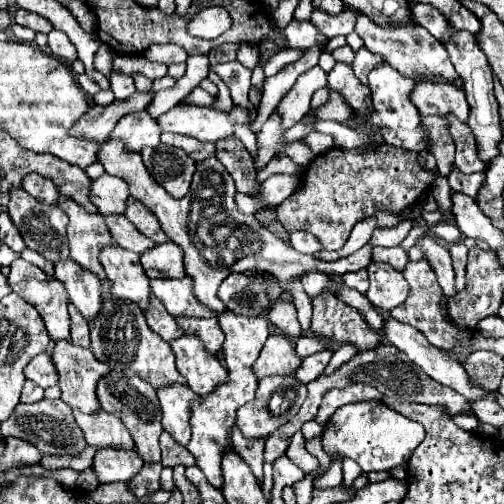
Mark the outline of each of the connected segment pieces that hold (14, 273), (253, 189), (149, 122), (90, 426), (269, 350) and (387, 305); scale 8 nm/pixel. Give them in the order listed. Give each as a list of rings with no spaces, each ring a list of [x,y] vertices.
[[[20,257],[10,265],[9,278],[7,280],[9,280],[13,292],[17,292],[21,298],[25,298],[29,304],[33,304],[39,310],[39,314],[41,314],[41,318],[43,318],[43,322],[47,326],[47,332],[49,332],[49,336],[51,336],[53,342],[57,342],[57,340],[69,340],[67,292],[65,292],[65,286],[57,278],[41,272],[40,268]]]
[[[231,136],[229,140],[217,140],[215,148],[217,148],[215,156],[227,168],[227,172],[233,176],[237,192],[255,196],[257,194],[257,184],[255,184],[257,170],[253,166],[251,154],[241,144],[241,140],[237,140],[235,136]]]
[[[133,112],[121,118],[109,138],[123,140],[129,152],[141,152],[145,146],[159,144],[159,126],[147,112]]]
[[[77,410],[73,414],[75,414],[79,428],[85,434],[87,444],[93,446],[95,450],[115,448],[115,446],[123,448],[123,450],[135,448],[129,430],[125,430],[125,424],[117,416],[113,416],[109,412],[83,414],[83,412],[77,412]]]
[[[273,334],[267,338],[259,358],[253,364],[255,376],[261,380],[265,376],[291,376],[297,372],[301,358],[295,354],[289,338],[283,334]]]
[[[373,262],[373,266],[369,266],[369,280],[371,286],[367,290],[367,298],[375,308],[391,312],[395,306],[407,300],[409,284],[401,272],[393,270],[393,266]]]

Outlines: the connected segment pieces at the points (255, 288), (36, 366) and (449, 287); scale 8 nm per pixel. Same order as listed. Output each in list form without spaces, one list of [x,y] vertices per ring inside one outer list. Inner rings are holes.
[[[229,274],[219,288],[219,298],[227,310],[239,316],[259,316],[269,308],[269,300],[261,290],[259,278],[245,278],[245,274]]]
[[[41,352],[39,356],[35,356],[27,368],[25,368],[25,376],[29,380],[33,380],[37,386],[41,388],[49,388],[57,384],[57,368],[53,368],[51,356],[49,352]]]
[[[423,236],[417,244],[425,250],[425,260],[433,266],[433,270],[435,270],[435,274],[439,278],[439,284],[443,288],[443,294],[447,298],[455,296],[457,294],[455,272],[453,272],[453,266],[451,266],[449,250],[445,246],[441,246],[433,236]]]

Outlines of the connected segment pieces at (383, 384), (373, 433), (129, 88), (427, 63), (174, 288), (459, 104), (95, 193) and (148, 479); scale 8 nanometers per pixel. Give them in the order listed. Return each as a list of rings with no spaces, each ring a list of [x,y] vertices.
[[[383,344],[381,348],[375,348],[375,350],[367,350],[367,352],[359,352],[355,354],[347,364],[343,364],[335,374],[331,376],[319,376],[317,380],[309,382],[307,384],[307,398],[303,402],[303,406],[299,408],[297,416],[291,418],[283,428],[279,428],[277,432],[273,432],[269,436],[269,440],[265,440],[264,448],[264,461],[266,463],[273,463],[279,456],[285,454],[289,442],[291,442],[291,436],[309,420],[315,418],[317,410],[319,410],[319,404],[321,404],[321,398],[325,396],[325,392],[329,388],[345,388],[351,380],[355,382],[365,382],[365,384],[371,384],[373,388],[377,388],[383,396],[391,398],[391,400],[401,400],[401,402],[419,402],[419,404],[429,404],[429,406],[441,406],[441,408],[447,408],[447,412],[451,416],[457,416],[457,414],[473,414],[471,412],[471,406],[465,398],[461,398],[459,394],[455,394],[453,390],[437,384],[433,378],[425,376],[425,372],[421,372],[421,368],[417,368],[401,350],[389,346],[389,344]]]
[[[355,402],[341,406],[323,430],[323,448],[325,452],[335,452],[343,458],[353,458],[363,472],[391,470],[395,466],[407,464],[413,450],[425,438],[425,428],[391,410],[385,402]]]
[[[117,72],[117,74],[111,74],[109,80],[111,80],[111,90],[113,90],[116,100],[129,98],[135,92],[133,78],[129,78],[129,76],[123,76]]]
[[[359,16],[355,32],[363,38],[365,46],[371,52],[383,54],[387,58],[387,64],[391,64],[403,76],[413,78],[415,82],[421,82],[425,76],[441,76],[447,82],[455,82],[459,78],[457,72],[455,72],[455,68],[453,68],[453,64],[451,64],[451,60],[449,60],[447,50],[437,40],[433,40],[433,36],[429,32],[425,32],[425,28],[421,28],[421,26],[385,30],[383,26],[373,24],[367,16]]]
[[[187,278],[151,280],[151,292],[165,304],[165,308],[171,316],[189,316],[189,318],[217,316],[209,308],[201,306],[199,300],[195,300],[191,282]]]
[[[431,82],[417,84],[411,100],[419,108],[421,116],[453,114],[461,122],[467,122],[469,104],[465,98],[465,90],[453,84],[431,84]]]
[[[103,174],[97,180],[91,182],[89,188],[89,200],[99,208],[103,216],[107,214],[123,214],[125,212],[125,202],[129,198],[129,188],[127,184],[111,174]]]
[[[145,464],[143,470],[139,472],[139,476],[135,476],[129,482],[133,494],[137,494],[137,496],[143,498],[143,496],[149,496],[149,494],[161,490],[161,482],[159,482],[161,470],[163,470],[161,464]]]

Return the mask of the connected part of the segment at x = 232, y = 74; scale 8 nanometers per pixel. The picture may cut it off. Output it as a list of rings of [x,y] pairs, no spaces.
[[[237,60],[235,62],[225,62],[225,64],[215,64],[215,66],[211,66],[211,70],[229,86],[229,92],[231,92],[231,98],[233,98],[233,104],[241,104],[241,108],[249,108],[249,112],[253,112],[253,120],[251,120],[251,124],[255,122],[255,118],[257,118],[257,108],[249,102],[249,88],[251,88],[251,72],[245,68],[245,66],[241,66]]]

